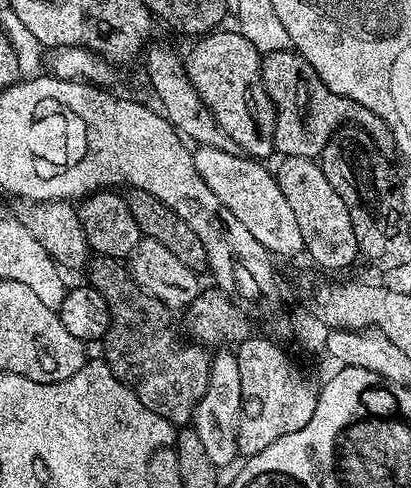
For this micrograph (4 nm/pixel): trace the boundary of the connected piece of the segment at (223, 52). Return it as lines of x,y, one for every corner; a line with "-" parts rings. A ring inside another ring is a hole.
214,30
209,34
203,35
202,40
190,52
190,57
185,57
184,69
190,85
193,86
198,97
202,99
205,111
213,116
214,121
218,123
218,129
222,131
223,137
228,138
229,143
235,149
241,150
245,155
259,161
265,161
265,156
273,157
274,150
274,104
266,99
266,92
262,89
262,56
244,38
241,32
231,30
231,32
222,32
223,30
-
262,104
262,128
258,125
258,107

